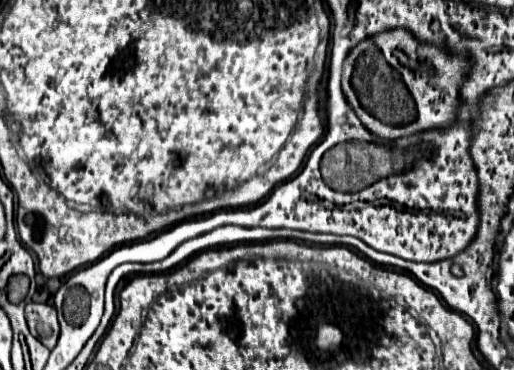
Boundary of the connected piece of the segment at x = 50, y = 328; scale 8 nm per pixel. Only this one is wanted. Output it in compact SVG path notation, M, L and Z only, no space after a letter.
M30 301L26 305L26 321L30 327L30 333L44 343L48 349L54 349L58 335L60 335L60 327L58 327L58 319L56 319L56 309L50 305L40 305Z

